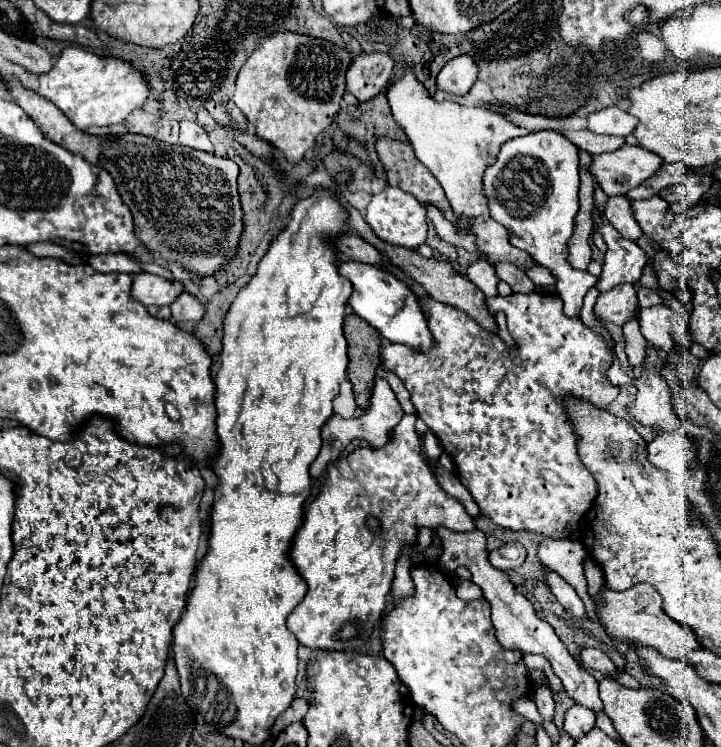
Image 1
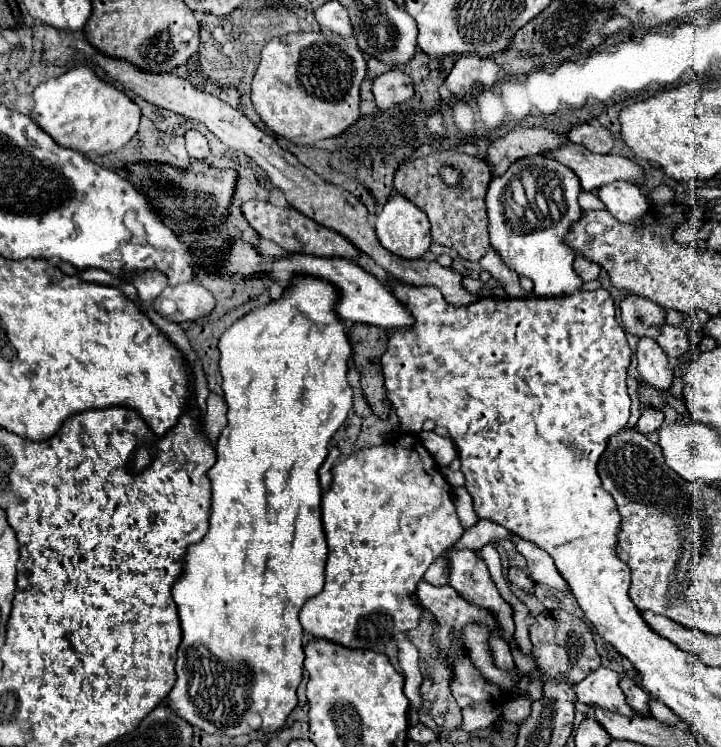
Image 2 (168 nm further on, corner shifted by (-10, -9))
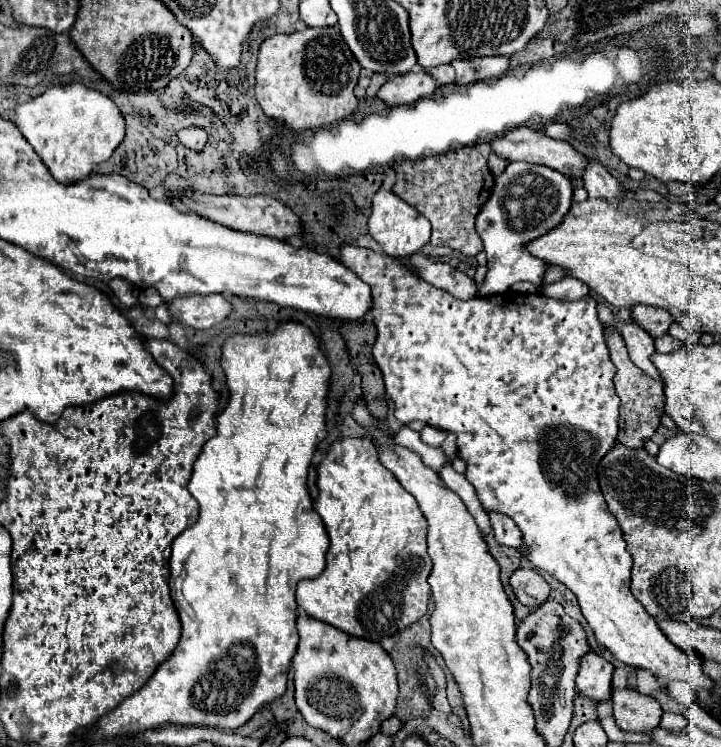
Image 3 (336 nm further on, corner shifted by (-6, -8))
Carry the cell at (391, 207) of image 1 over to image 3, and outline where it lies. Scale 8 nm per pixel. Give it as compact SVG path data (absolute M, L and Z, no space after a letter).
M379 189L373 197L373 209L371 209L371 217L369 217L369 233L383 247L383 251L387 255L391 255L391 257L411 257L413 253L421 251L421 247L425 247L429 243L431 223L419 211L415 211L415 207L405 203L395 193Z

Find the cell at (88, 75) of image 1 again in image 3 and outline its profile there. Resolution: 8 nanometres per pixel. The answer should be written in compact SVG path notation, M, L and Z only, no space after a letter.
M77 81L49 85L45 93L17 105L15 123L51 175L61 183L73 183L87 177L99 163L107 161L125 139L125 117L113 99Z

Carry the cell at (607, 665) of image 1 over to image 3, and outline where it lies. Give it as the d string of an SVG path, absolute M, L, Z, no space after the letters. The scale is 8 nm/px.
M635 689L613 691L613 715L623 731L651 731L659 725L663 709L659 703Z

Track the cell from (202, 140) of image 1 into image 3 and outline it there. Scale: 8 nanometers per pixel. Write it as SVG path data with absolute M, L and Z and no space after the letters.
M185 127L177 133L179 143L191 151L201 151L207 143L207 133L201 127Z

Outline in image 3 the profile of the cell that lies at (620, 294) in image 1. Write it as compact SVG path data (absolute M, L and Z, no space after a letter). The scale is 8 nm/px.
M635 305L631 309L631 321L637 323L639 327L643 327L651 337L665 335L669 325L673 323L669 311L663 311L659 307L651 307L651 305Z

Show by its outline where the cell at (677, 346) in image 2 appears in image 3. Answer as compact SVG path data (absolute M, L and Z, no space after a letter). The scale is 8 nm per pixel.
M661 335L655 339L655 351L657 353L671 353L671 351L677 351L683 343L671 335Z

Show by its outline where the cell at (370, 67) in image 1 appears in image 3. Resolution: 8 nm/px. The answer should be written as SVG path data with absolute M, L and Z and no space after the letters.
M409 71L405 75L395 75L389 79L379 91L377 97L385 105L411 105L423 97L431 97L431 93L437 89L437 83L431 79L427 71Z

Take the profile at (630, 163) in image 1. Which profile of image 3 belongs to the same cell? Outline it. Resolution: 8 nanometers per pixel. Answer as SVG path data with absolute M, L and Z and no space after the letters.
M519 127L519 129L513 129L509 131L505 137L499 137L495 141L489 143L491 149L509 159L509 161L527 161L527 163L539 163L539 165L547 165L551 169L557 169L559 173L571 177L571 179L581 179L583 177L583 171L587 169L587 163L589 159L579 153L577 149L573 149L567 141L559 141L559 139L549 139L547 135L543 135L541 131L533 131L529 127Z

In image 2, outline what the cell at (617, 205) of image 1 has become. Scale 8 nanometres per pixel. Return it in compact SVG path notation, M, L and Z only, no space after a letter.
M611 182L599 188L597 198L605 204L605 208L621 222L639 224L643 212L647 212L647 196L637 184L631 182Z

